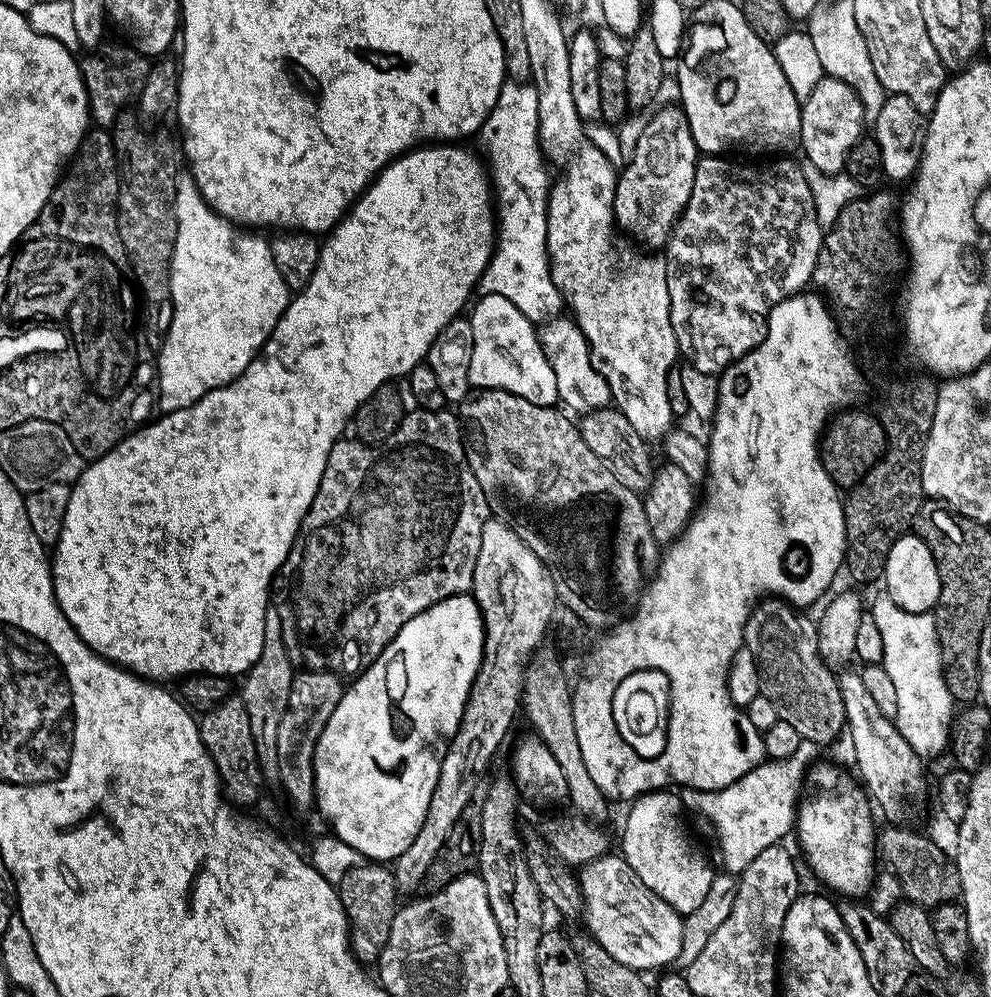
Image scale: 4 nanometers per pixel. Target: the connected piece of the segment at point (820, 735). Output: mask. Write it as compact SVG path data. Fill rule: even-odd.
M772 598L753 607L744 627L743 643L754 654L758 666L760 695L774 702L777 717L790 722L798 730L801 741L809 745L828 744L846 728L840 682L837 673L820 657L816 629L817 625L803 611Z

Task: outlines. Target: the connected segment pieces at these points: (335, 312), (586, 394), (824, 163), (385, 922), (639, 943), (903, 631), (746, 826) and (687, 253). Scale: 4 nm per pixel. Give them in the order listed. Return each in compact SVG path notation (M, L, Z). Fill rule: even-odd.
M432 142L427 146L417 146L390 161L361 192L339 224L327 233L308 284L289 299L288 309L282 314L278 326L274 326L270 338L260 347L250 366L242 370L239 378L231 380L226 386L210 390L201 400L182 410L157 415L151 422L120 440L105 456L91 461L76 483L71 485L72 493L70 503L66 505L62 534L50 556L52 589L62 614L66 614L66 622L74 626L78 638L86 642L90 651L153 682L168 682L164 680L172 680L175 676L187 678L193 674L239 677L252 668L254 662L258 662L266 634L266 610L270 607L270 593L276 573L286 562L292 543L299 537L300 523L306 510L310 510L310 502L314 502L314 494L318 494L318 482L322 482L326 458L330 458L334 442L345 435L344 427L347 424L349 427L362 402L366 402L374 390L395 381L395 376L407 377L410 369L425 363L438 334L463 313L460 311L464 303L466 308L473 299L472 291L477 291L492 250L496 247L498 221L490 173L479 155L476 157L460 147L464 146L456 142Z
M551 317L541 325L538 335L546 360L557 379L559 401L565 409L587 414L600 411L611 403L609 383L600 369L592 365L590 342L571 317Z
M824 76L814 86L813 93L802 103L802 134L800 148L806 160L818 170L827 173L843 173L850 150L865 135L866 125L862 102L846 82L838 82L833 76Z
M362 862L341 878L338 891L344 913L348 915L352 955L365 966L375 965L386 946L386 938L390 938L390 926L398 907L395 871L384 862Z
M605 854L578 872L580 896L584 900L583 919L588 919L587 931L591 939L597 940L610 954L618 958L622 966L637 970L644 968L667 969L680 959L684 922L679 912L675 912L654 890L647 888L630 870L623 855Z
M880 594L870 604L870 614L882 633L884 669L894 682L898 693L896 729L910 742L910 750L921 758L936 756L950 744L950 725L954 719L954 701L946 686L940 657L940 639L936 633L936 618L932 612L902 610L886 594Z
M801 746L788 760L768 760L768 780L748 778L717 792L689 788L683 793L683 803L689 809L697 808L712 823L712 828L720 839L720 860L724 863L725 873L744 872L746 866L750 866L750 862L762 854L762 850L780 844L783 836L793 831L798 811L796 791L800 788L796 780L805 779L809 767L807 750L809 751L807 747ZM792 776L796 780L792 780Z
M704 154L697 159L696 162L696 173L694 174L694 186L692 187L692 193L690 198L686 202L684 207L684 213L681 214L679 220L676 221L676 226L672 230L672 235L669 236L666 245L666 259L668 262L668 289L670 290L670 322L674 326L674 334L676 335L676 343L678 345L679 351L693 352L696 355L696 360L694 360L694 366L698 370L702 370L702 374L710 374L711 376L716 376L719 373L725 372L730 365L736 360L740 360L748 352L752 352L758 347L764 340L764 334L766 331L766 325L768 323L768 316L772 312L772 307L775 304L780 304L783 300L788 299L790 296L797 295L801 290L807 289L804 287L809 287L812 275L814 274L814 266L818 262L818 254L820 253L820 248L824 244L824 234L825 229L821 228L819 220L816 217L816 208L814 198L811 194L811 188L806 182L806 178L803 176L803 170L799 163L791 164L788 158L776 158L773 164L744 164L739 168L734 161L728 160L732 158L725 158L720 154Z

